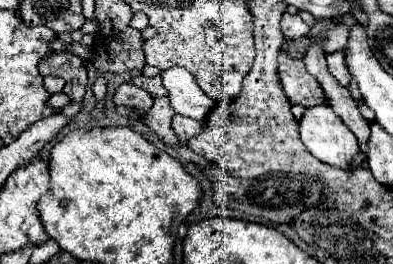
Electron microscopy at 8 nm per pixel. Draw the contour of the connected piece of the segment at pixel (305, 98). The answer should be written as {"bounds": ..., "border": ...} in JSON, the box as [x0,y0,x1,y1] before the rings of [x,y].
{"bounds":[279,50,327,106],"border":[[[283,50],[279,52],[279,76],[291,104],[315,106],[327,102],[321,98],[321,90],[315,90],[313,82],[307,82],[307,68],[303,60],[291,60],[289,56],[283,56]]]}

